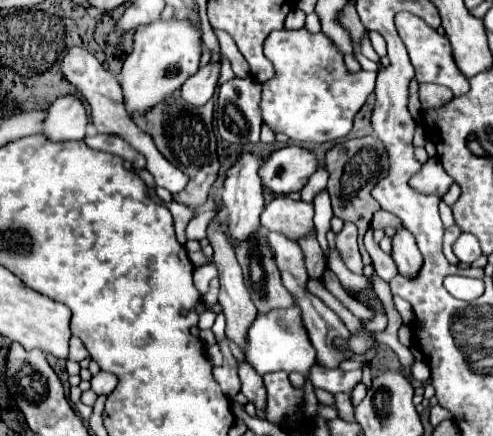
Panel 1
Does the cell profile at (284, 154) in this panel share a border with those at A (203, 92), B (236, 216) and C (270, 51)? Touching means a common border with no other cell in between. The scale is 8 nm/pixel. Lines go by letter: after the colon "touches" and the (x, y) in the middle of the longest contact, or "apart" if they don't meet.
A: apart
B: touches (259, 175)
C: touches (299, 143)

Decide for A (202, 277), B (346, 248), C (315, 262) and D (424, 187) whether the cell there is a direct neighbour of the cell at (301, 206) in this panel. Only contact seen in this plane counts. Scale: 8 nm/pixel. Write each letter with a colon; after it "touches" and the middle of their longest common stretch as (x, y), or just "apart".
A: apart
B: apart
C: touches (306, 236)
D: apart

